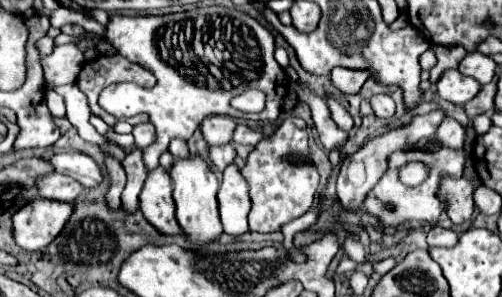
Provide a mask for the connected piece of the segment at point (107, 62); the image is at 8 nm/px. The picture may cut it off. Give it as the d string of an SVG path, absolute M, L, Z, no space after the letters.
M102 55L88 61L76 79L76 85L88 97L92 115L99 116L111 127L116 124L116 118L106 113L104 109L100 109L98 95L104 87L112 83L120 83L120 81L132 81L132 83L140 83L142 87L152 87L156 83L156 77L150 71L142 69L140 65L130 63L122 55L114 55L114 57Z

